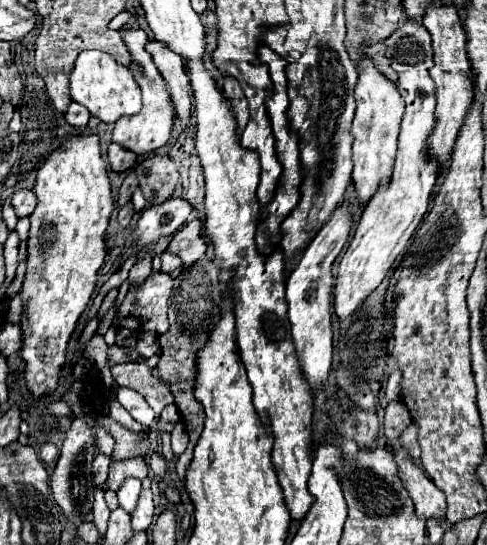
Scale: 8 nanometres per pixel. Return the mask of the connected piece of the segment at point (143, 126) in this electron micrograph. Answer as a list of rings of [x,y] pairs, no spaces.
[[[134,26],[134,28],[120,28],[118,30],[126,48],[130,48],[130,64],[128,70],[132,72],[134,80],[138,82],[138,86],[142,88],[142,110],[134,116],[122,116],[116,126],[114,126],[114,134],[112,134],[112,142],[118,142],[120,146],[136,152],[136,154],[148,154],[160,146],[164,146],[170,138],[172,132],[172,120],[174,120],[174,110],[172,110],[172,102],[170,102],[170,92],[164,84],[164,78],[160,76],[158,68],[154,66],[150,54],[146,52],[146,42],[148,42],[148,34]]]

